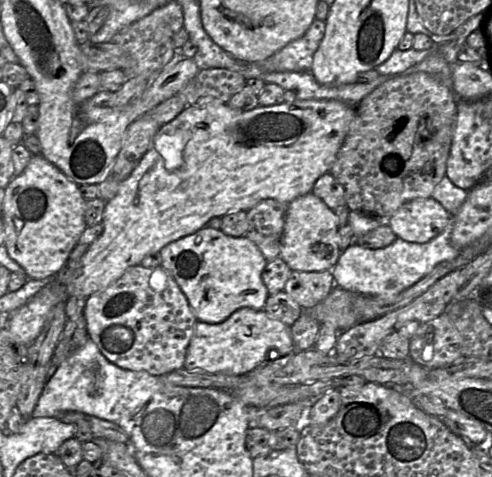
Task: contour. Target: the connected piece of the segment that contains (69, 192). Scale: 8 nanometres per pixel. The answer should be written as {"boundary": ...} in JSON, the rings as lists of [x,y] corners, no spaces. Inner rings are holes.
{"boundary":[[[41,154],[32,155],[25,170],[11,179],[5,188],[3,201],[5,246],[9,256],[24,269],[28,279],[52,277],[64,267],[87,227],[85,208],[86,200],[80,193],[80,186]]]}

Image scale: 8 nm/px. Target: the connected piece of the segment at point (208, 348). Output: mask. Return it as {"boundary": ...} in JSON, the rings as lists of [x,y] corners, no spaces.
{"boundary":[[[240,308],[218,324],[196,322],[184,367],[210,374],[242,375],[263,365],[270,349],[293,353],[291,327],[269,315],[265,309]]]}

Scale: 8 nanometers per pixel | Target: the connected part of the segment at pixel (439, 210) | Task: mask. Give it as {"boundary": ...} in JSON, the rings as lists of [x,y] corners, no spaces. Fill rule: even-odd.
{"boundary":[[[433,197],[417,198],[403,204],[387,221],[397,238],[427,243],[450,223],[451,214]]]}

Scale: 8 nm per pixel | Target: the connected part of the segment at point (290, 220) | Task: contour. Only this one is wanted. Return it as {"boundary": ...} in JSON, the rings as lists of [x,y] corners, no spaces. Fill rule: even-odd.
{"boundary":[[[313,192],[299,196],[288,204],[279,256],[291,270],[300,272],[332,270],[342,252],[339,247],[339,228],[334,210]]]}

